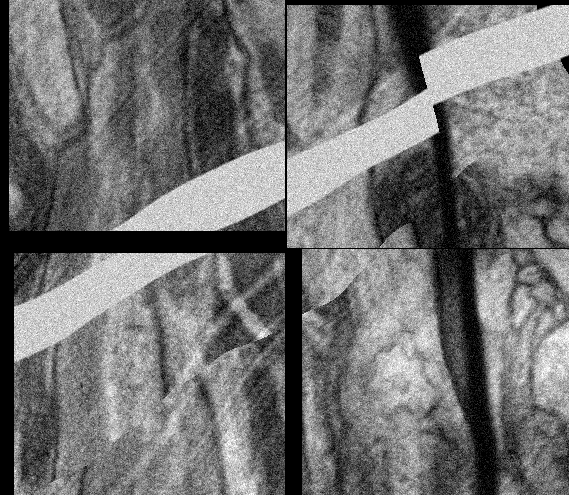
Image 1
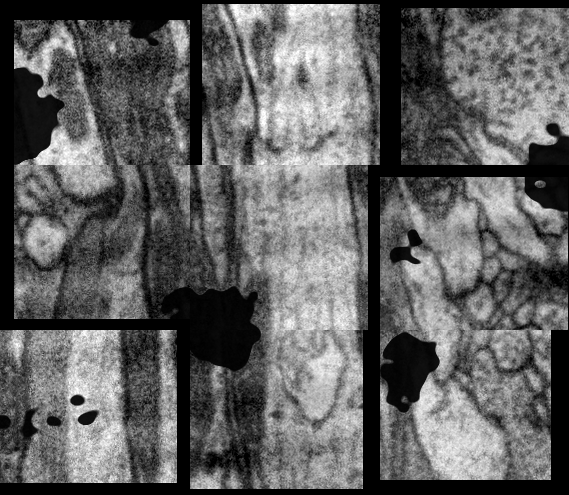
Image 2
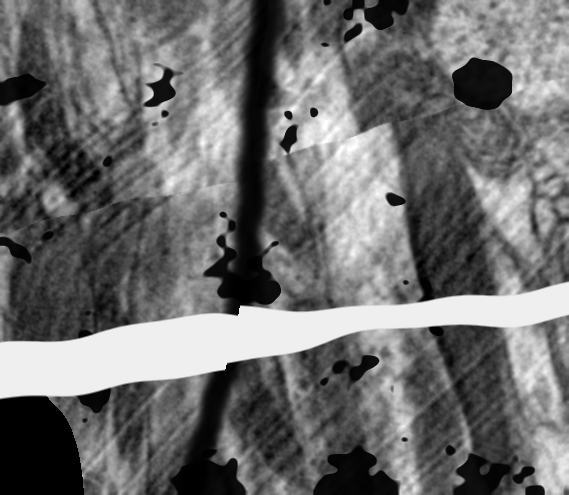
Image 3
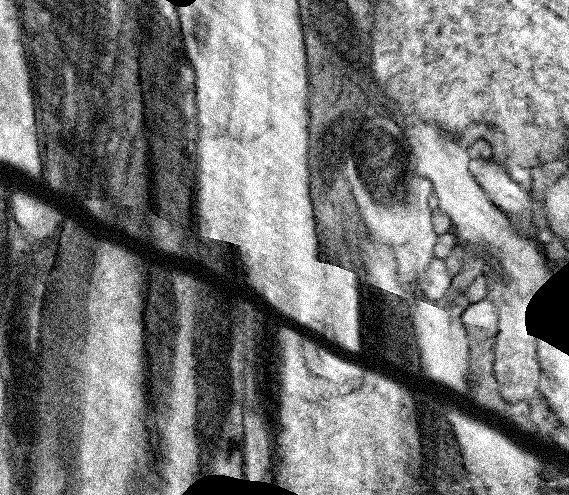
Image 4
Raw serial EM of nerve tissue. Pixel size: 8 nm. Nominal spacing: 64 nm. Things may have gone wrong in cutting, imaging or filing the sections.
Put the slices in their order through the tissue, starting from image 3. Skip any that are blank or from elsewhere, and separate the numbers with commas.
3, 1, 4, 2

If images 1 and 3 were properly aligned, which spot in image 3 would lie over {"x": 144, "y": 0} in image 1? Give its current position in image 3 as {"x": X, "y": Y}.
{"x": 199, "y": 17}

